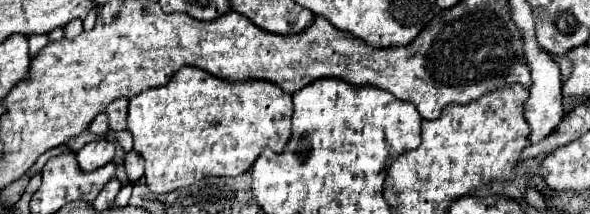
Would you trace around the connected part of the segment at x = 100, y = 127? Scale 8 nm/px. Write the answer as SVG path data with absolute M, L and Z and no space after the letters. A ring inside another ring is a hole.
M99 114L95 120L93 120L93 124L89 126L89 130L95 134L95 136L99 136L99 138L105 138L105 134L107 134L107 130L109 130L109 118L107 118L107 114Z

